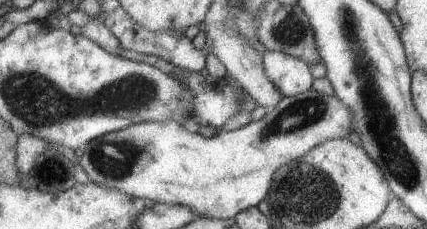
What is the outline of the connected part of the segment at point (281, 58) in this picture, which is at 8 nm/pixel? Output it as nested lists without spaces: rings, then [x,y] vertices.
[[[266,50],[261,53],[268,80],[285,96],[297,95],[313,88],[309,65],[295,56]]]

